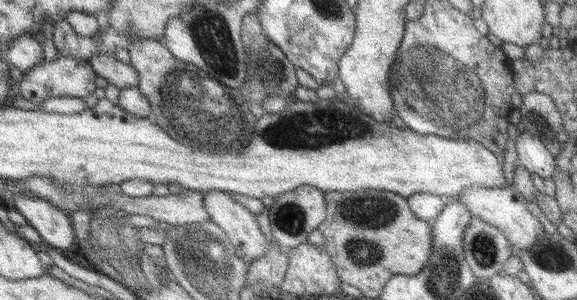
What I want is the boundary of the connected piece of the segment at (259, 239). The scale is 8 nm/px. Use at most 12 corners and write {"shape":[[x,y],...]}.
{"shape":[[227,193],[202,194],[209,221],[241,257],[255,260],[269,240],[256,215]]}

